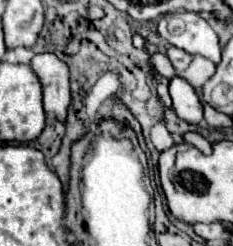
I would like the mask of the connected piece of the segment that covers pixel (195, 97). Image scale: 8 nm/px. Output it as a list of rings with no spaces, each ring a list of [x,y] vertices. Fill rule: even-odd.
[[[176,76],[170,80],[170,96],[174,102],[174,112],[180,120],[196,126],[202,122],[202,102],[200,102],[200,94],[182,78]]]

